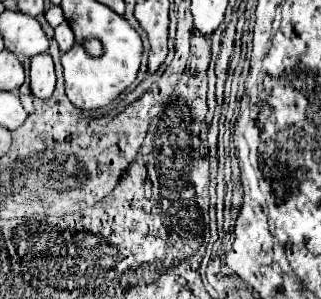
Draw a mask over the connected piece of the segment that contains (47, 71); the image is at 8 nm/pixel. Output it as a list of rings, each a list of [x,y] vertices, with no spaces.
[[[37,54],[31,58],[31,94],[47,100],[55,90],[55,68],[49,54]]]

